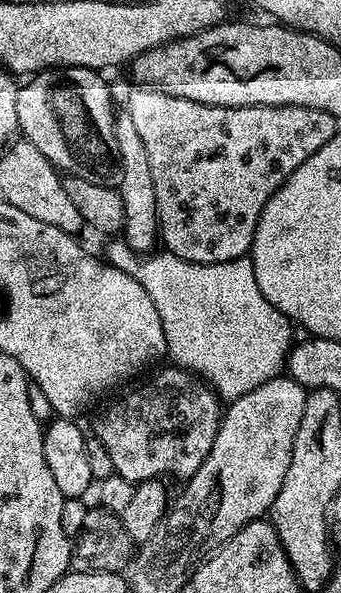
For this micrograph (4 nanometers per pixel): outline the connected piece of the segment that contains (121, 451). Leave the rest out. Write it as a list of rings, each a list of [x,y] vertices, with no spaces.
[[[169,363],[167,365],[166,369],[158,368],[156,371],[153,371],[158,371],[158,373],[153,373],[150,377],[142,376],[136,383],[130,384],[128,388],[124,390],[126,393],[123,394],[122,397],[115,398],[114,401],[111,402],[110,405],[98,415],[97,422],[93,425],[92,432],[103,443],[103,447],[107,447],[107,455],[111,455],[111,463],[113,464],[114,474],[117,474],[132,483],[140,483],[142,481],[151,481],[154,479],[165,479],[165,476],[178,477],[178,482],[181,483],[188,481],[190,477],[193,477],[195,473],[199,471],[199,467],[203,463],[203,459],[207,459],[207,455],[215,443],[217,432],[221,427],[223,405],[219,400],[217,393],[215,393],[214,390],[210,388],[210,386],[206,384],[206,382],[203,381],[197,374],[190,372],[188,369],[180,368],[173,363]]]

